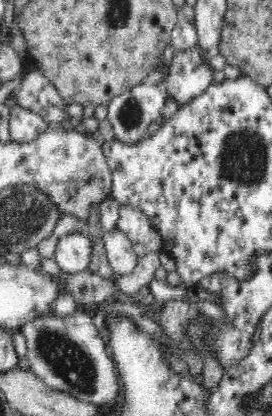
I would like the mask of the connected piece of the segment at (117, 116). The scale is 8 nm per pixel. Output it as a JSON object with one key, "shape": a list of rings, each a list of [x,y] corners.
{"shape":[[[195,45],[187,50],[174,51],[169,72],[161,82],[131,87],[129,91],[123,91],[109,101],[106,120],[112,125],[113,138],[124,143],[140,141],[147,136],[147,129],[153,129],[159,124],[162,108],[168,100],[186,105],[193,98],[201,96],[213,82],[213,68],[207,63],[206,52],[202,47]]]}

